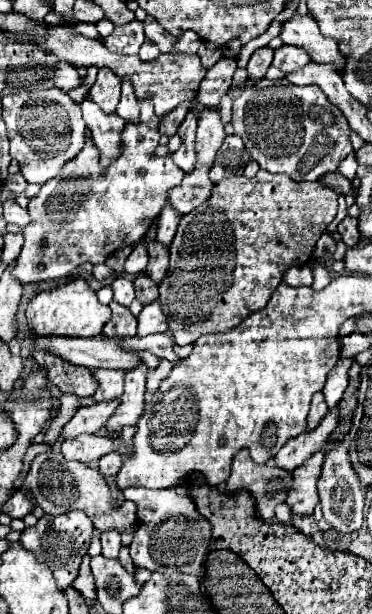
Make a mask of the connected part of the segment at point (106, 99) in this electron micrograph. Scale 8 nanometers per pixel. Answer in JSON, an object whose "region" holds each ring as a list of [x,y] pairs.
{"region":[[[102,67],[98,71],[96,83],[90,89],[92,99],[106,111],[112,113],[116,109],[116,101],[120,99],[120,79],[116,73],[112,73],[110,69]]]}

